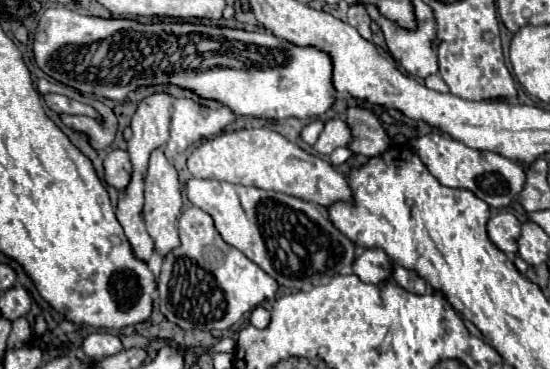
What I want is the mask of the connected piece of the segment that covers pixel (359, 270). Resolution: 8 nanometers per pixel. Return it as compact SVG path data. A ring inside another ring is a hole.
M366 249L360 257L354 259L352 273L364 283L380 283L392 277L388 275L388 263L390 259L382 249Z

